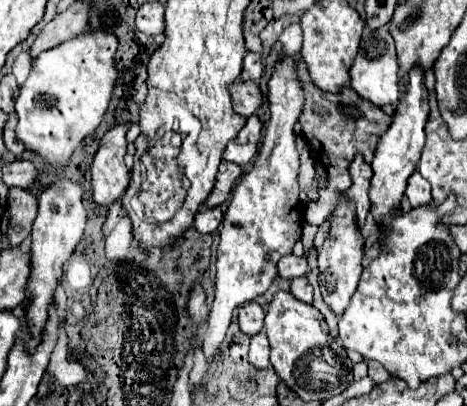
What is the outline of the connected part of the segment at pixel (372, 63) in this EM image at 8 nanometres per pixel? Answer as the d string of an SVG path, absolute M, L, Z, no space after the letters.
M387 28L379 30L365 30L361 36L359 50L355 54L353 66L349 68L349 86L367 102L373 102L375 106L397 106L399 102L399 66L397 66L397 52L395 42Z

